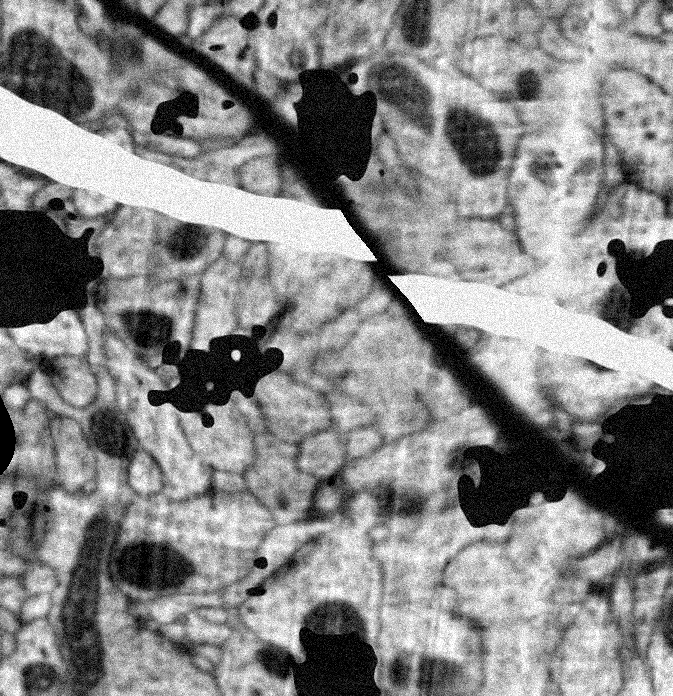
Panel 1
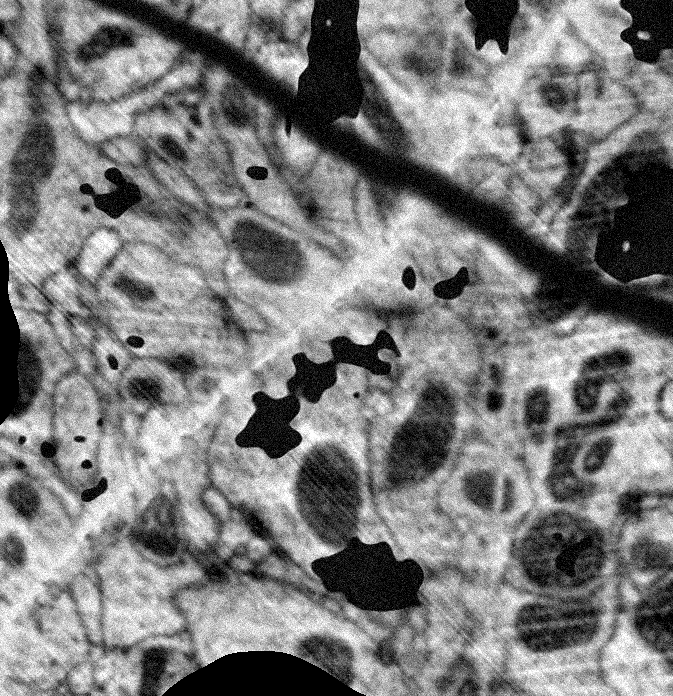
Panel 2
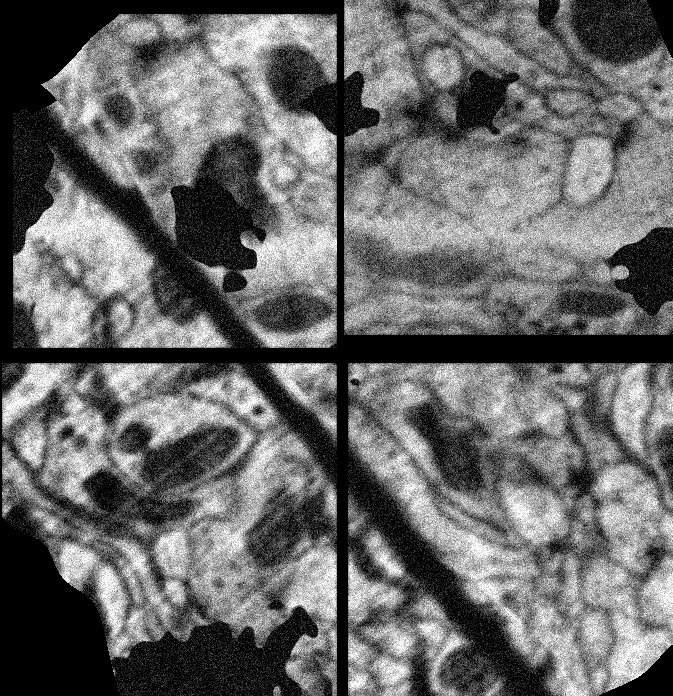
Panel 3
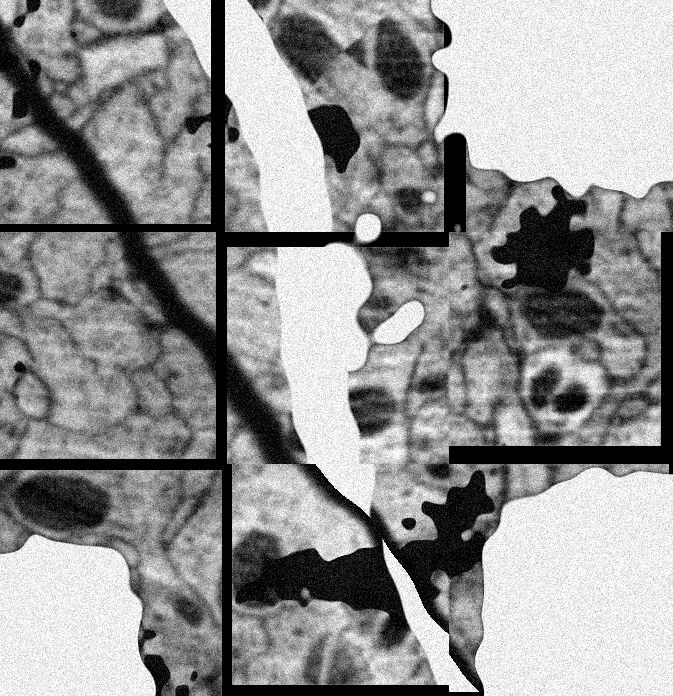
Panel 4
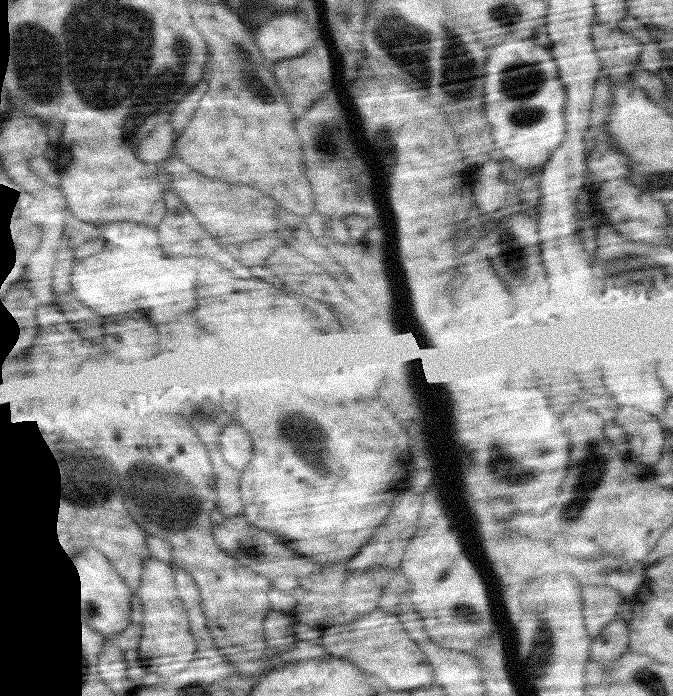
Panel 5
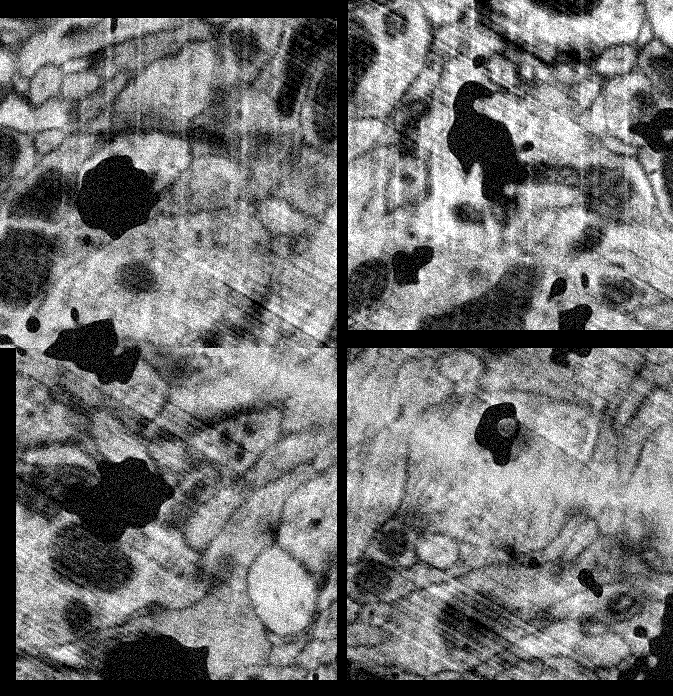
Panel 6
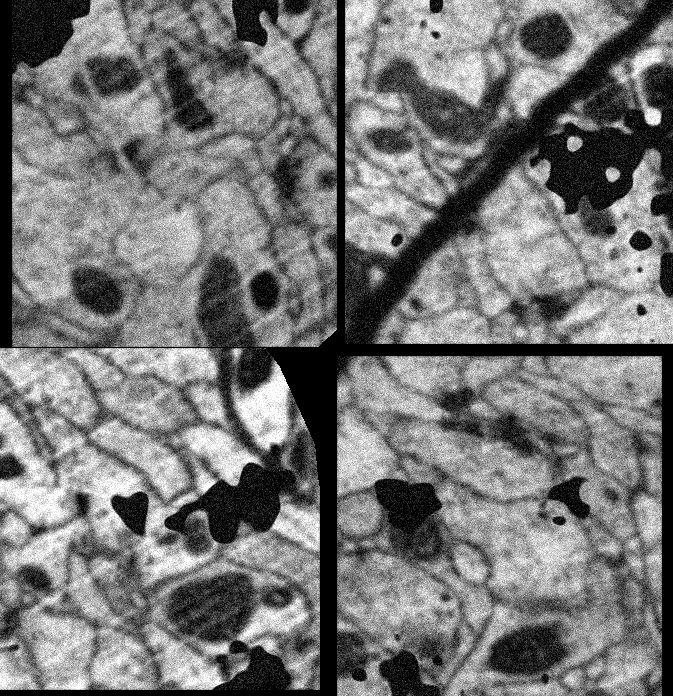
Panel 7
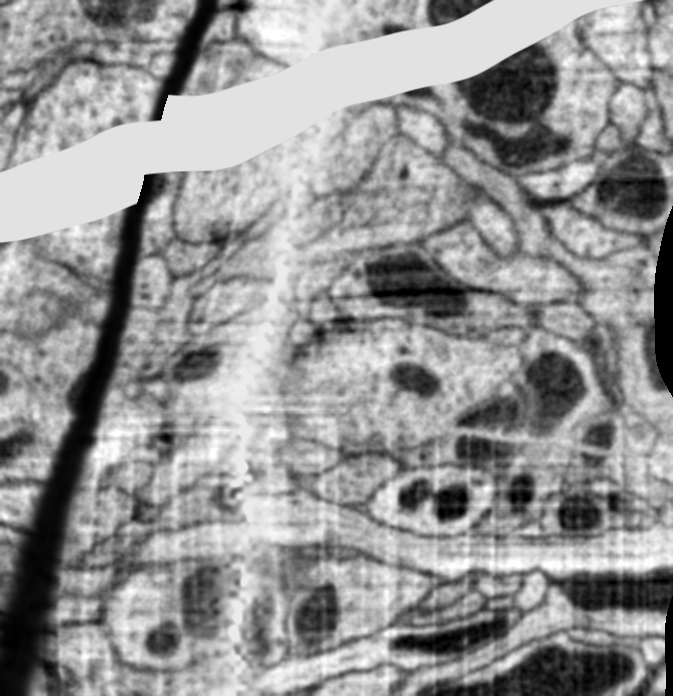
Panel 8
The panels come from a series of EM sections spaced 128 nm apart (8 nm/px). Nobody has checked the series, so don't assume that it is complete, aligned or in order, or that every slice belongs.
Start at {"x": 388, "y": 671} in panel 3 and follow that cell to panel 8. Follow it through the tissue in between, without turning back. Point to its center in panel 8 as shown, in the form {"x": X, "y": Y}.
{"x": 532, "y": 593}

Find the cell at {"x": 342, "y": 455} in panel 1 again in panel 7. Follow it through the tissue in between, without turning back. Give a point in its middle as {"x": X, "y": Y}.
{"x": 615, "y": 450}

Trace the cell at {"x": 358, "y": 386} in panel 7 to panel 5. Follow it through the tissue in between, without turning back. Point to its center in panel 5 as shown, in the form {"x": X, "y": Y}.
{"x": 182, "y": 235}

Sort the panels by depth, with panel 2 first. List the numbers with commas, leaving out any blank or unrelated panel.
2, 3, 6, 8, 5, 7, 4, 1

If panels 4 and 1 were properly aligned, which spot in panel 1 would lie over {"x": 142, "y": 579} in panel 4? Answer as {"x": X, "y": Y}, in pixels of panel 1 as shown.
{"x": 233, "y": 639}

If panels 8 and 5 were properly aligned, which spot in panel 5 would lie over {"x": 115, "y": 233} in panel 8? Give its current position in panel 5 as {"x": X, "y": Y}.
{"x": 353, "y": 510}

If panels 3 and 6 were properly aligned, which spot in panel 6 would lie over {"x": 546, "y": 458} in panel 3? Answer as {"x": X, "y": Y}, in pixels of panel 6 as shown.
{"x": 117, "y": 395}

